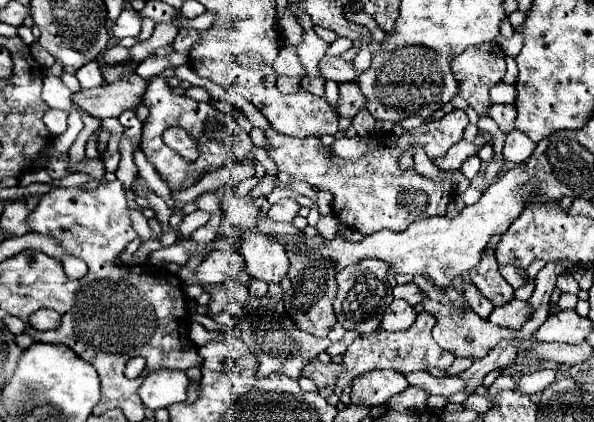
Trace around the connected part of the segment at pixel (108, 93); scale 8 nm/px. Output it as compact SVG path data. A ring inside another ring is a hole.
M129 63L129 71L125 71L115 83L101 85L93 89L83 89L73 95L73 103L87 111L93 117L119 117L127 109L137 109L143 99L143 91L147 89L147 79L135 73L137 63Z

